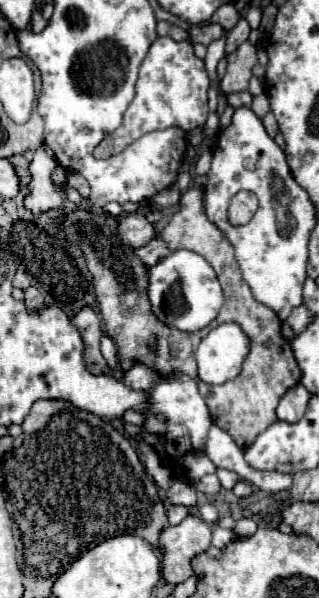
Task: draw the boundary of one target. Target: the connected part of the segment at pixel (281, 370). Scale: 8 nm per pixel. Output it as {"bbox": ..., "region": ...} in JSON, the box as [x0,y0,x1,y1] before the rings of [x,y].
{"bbox":[168,187,302,447],"region":[[[190,187],[182,195],[180,207],[172,215],[172,221],[174,225],[170,223],[168,231],[182,233],[182,243],[186,243],[186,249],[202,255],[216,271],[216,277],[222,285],[226,301],[218,317],[210,323],[210,327],[222,325],[224,321],[234,321],[250,337],[250,351],[242,363],[242,371],[238,377],[226,381],[224,385],[208,385],[198,381],[200,395],[204,397],[214,423],[222,425],[222,429],[228,431],[234,437],[234,441],[242,447],[250,443],[250,439],[256,439],[264,429],[268,429],[276,421],[276,407],[280,397],[298,385],[302,371],[296,365],[290,343],[280,333],[280,321],[276,319],[278,315],[254,299],[248,283],[242,279],[242,271],[238,267],[232,243],[212,221],[208,221],[200,189]]]}

